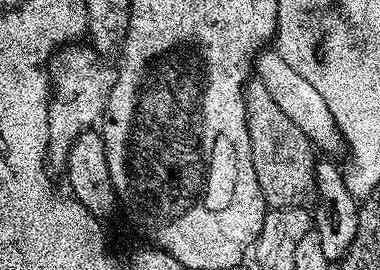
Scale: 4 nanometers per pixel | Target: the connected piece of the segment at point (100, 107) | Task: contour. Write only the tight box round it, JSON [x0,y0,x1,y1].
[45,43,117,175]

